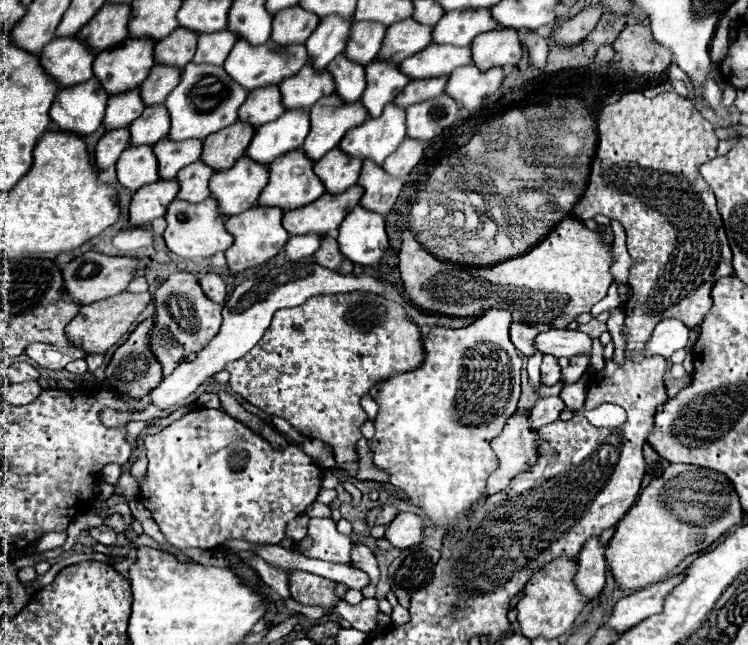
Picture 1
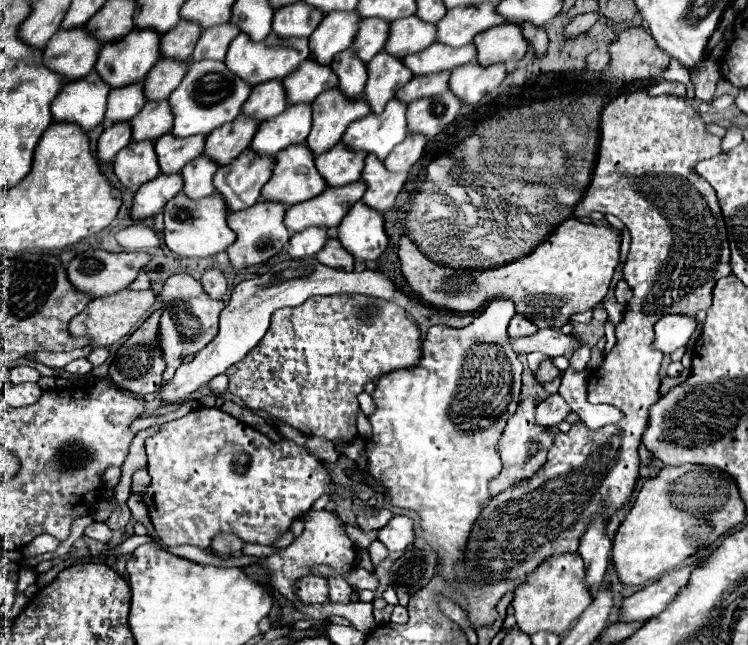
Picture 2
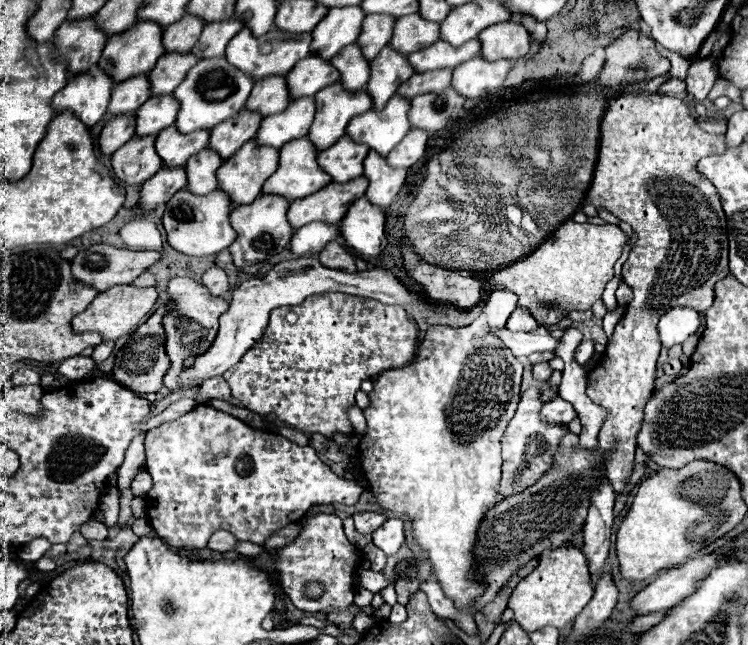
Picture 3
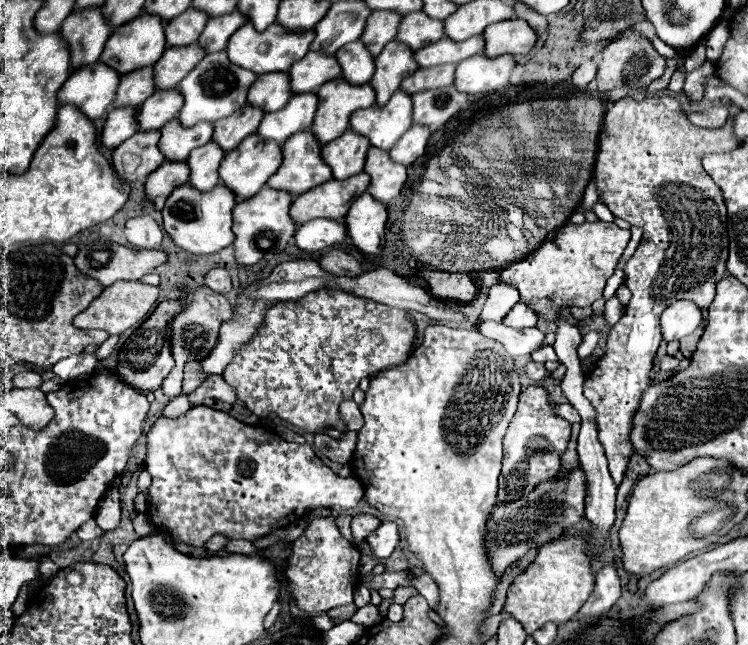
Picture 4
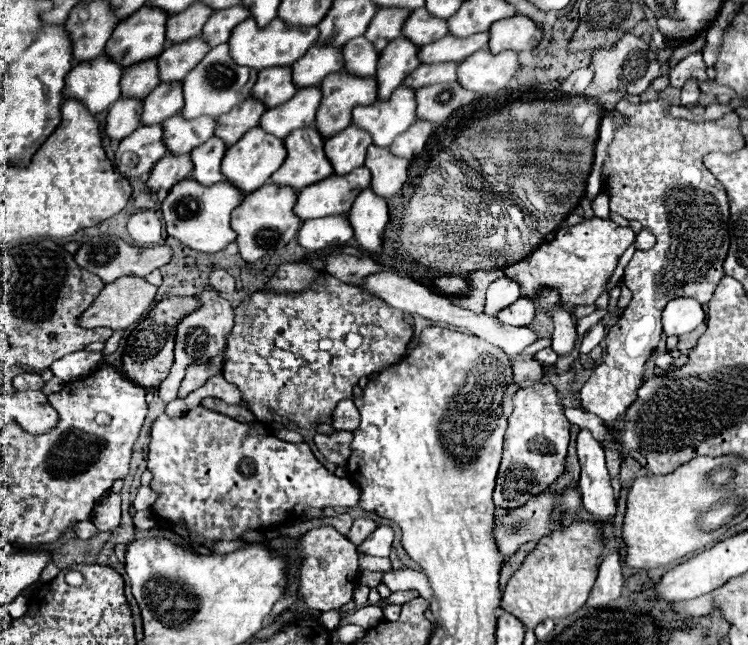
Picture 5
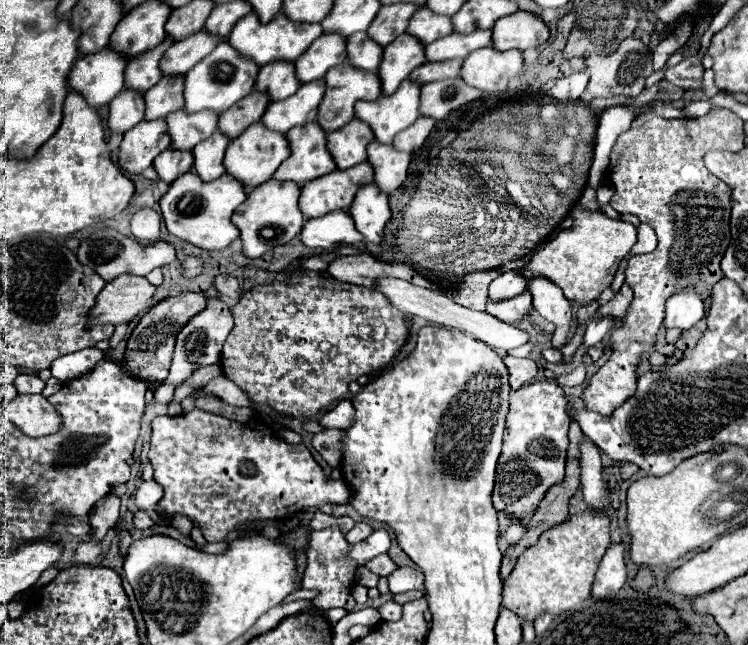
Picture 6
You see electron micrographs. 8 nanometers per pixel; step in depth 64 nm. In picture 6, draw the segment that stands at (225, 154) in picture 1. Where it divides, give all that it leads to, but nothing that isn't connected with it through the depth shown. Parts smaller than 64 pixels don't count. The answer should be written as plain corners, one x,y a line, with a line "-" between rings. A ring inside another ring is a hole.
252,92
248,98
242,98
240,102
236,102
236,106
232,106
230,110
218,116
220,132
230,140
238,138
248,126
260,122
266,106
268,106
268,98
264,98
264,94

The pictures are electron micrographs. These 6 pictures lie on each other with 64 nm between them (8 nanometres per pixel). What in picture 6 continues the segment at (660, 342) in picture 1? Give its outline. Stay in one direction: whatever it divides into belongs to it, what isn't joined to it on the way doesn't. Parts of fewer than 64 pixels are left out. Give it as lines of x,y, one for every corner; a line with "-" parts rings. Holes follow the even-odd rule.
682,290
680,294
674,294
666,302
666,316
664,326
678,328
678,330
690,330
696,322
704,318
704,302
698,298
694,290

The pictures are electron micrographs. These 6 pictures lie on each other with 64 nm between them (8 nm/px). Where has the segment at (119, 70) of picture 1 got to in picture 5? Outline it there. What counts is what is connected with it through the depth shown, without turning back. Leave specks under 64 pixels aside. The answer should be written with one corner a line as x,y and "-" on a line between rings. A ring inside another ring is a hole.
148,6
140,8
140,14
132,14
128,22
120,22
106,42
104,54
112,58
122,68
128,68
138,62
146,62
158,58
164,50
164,14
156,14
156,10
148,10

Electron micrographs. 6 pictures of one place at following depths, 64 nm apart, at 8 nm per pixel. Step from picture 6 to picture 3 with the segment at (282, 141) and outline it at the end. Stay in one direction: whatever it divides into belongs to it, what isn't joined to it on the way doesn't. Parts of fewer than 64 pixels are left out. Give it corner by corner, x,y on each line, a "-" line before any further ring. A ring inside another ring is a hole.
248,142
232,162
224,162
216,170
218,188
230,196
232,206
252,204
262,190
262,184
278,168
278,150
260,150
256,142

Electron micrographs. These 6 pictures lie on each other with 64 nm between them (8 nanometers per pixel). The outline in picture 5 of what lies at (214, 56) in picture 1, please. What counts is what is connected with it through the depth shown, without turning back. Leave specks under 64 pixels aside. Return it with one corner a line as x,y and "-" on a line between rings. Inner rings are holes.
232,6
232,10
220,10
220,12
214,12
208,22
204,24
204,30
202,30
202,38
204,42
210,44
210,48
216,48
220,44
226,44
232,30
244,22
246,18
250,18
248,10
244,10
244,6

